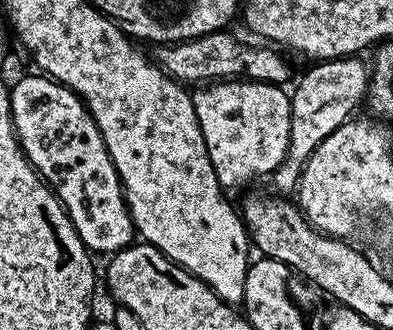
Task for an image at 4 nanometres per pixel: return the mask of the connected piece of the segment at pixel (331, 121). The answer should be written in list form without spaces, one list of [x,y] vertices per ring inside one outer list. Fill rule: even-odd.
[[[341,58],[338,60],[321,60],[311,65],[312,69],[301,78],[296,84],[296,89],[291,89],[290,99],[292,102],[292,113],[290,114],[290,138],[288,139],[288,154],[284,157],[284,162],[276,167],[271,173],[270,181],[277,193],[292,194],[297,191],[300,183],[300,174],[306,161],[314,154],[314,150],[338,126],[342,126],[353,115],[356,107],[361,107],[368,93],[369,65],[360,61],[360,58]]]

